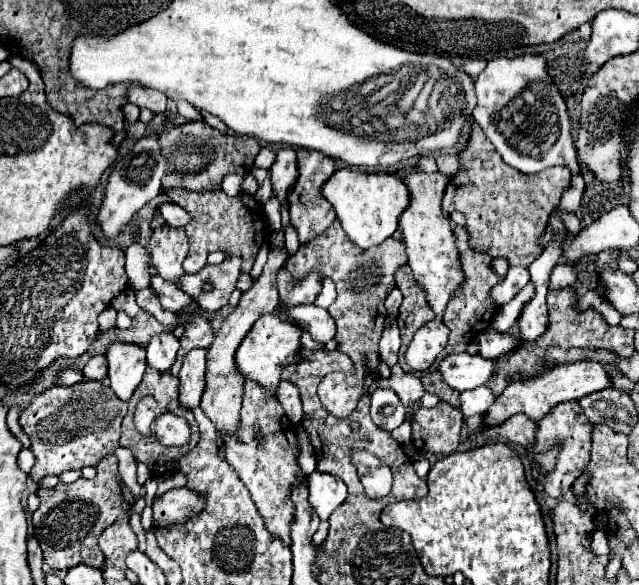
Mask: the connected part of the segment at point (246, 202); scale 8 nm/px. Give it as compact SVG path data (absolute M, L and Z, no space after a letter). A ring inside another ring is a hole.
M167 191L173 203L187 209L193 221L185 227L189 237L189 255L183 261L185 273L199 273L205 267L205 257L211 251L227 251L243 259L243 271L251 271L261 245L269 237L269 229L263 217L263 207L249 193L229 197L221 191L215 193L191 193L191 191Z

